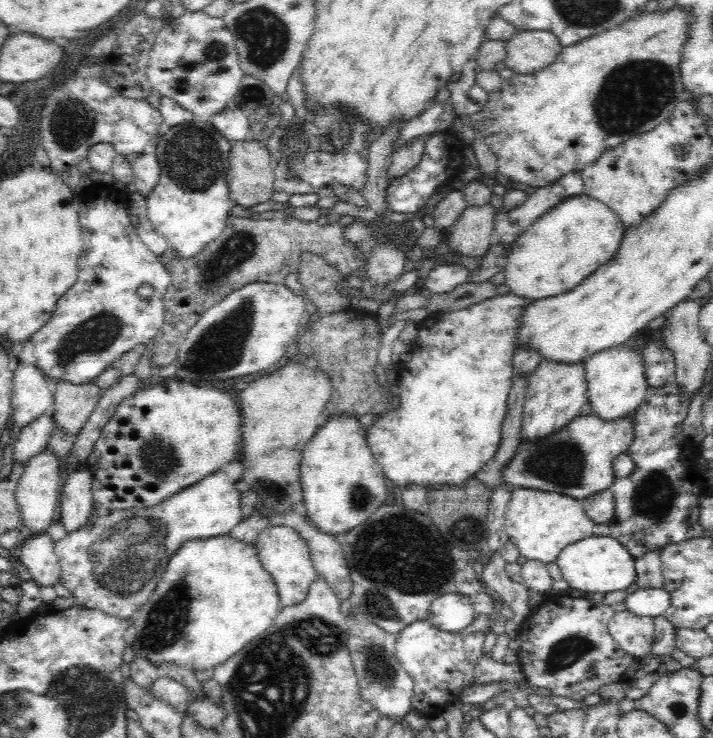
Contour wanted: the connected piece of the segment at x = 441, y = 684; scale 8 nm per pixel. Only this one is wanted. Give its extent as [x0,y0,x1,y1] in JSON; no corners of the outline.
[395,618,476,718]

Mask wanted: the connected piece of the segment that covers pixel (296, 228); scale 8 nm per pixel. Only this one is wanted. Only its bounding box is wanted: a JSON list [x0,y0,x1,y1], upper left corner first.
[152,214,365,368]

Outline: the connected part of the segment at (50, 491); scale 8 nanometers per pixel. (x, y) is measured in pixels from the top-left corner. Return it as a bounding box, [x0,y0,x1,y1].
[16,448,61,536]

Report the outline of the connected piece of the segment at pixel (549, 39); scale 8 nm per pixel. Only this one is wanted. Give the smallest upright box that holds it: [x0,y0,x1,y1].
[503,31,563,74]

